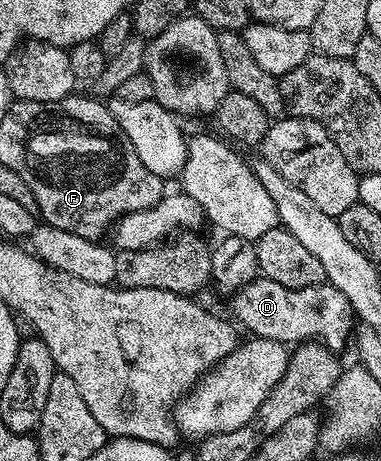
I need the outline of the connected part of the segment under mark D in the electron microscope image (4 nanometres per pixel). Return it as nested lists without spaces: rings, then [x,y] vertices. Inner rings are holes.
[[[258,276],[256,281],[247,283],[243,289],[232,294],[231,301],[234,313],[232,316],[242,326],[245,324],[252,336],[263,339],[286,343],[320,341],[327,349],[341,351],[345,340],[348,337],[350,340],[355,329],[355,314],[347,295],[343,295],[343,291],[328,283],[288,289],[283,287],[283,283],[275,283],[271,279]]]

